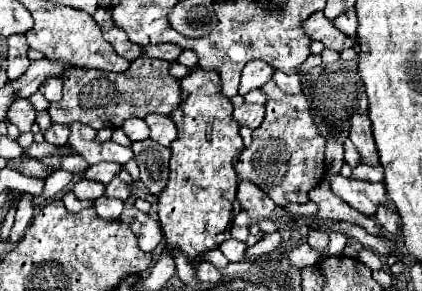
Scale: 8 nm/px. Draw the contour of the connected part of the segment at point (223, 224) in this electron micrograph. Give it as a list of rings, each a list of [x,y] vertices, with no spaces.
[[[195,67],[187,77],[179,79],[181,103],[171,113],[179,131],[179,139],[171,143],[171,177],[159,195],[159,221],[167,247],[181,247],[185,257],[199,263],[205,251],[217,249],[231,237],[231,221],[241,211],[235,197],[237,173],[233,161],[245,149],[239,135],[239,123],[233,119],[233,103],[221,93],[221,77],[217,71]]]

